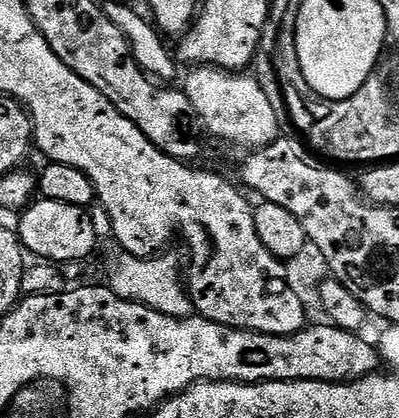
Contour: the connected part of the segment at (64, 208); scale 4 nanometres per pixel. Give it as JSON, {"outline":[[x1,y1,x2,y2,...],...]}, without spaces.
{"outline":[[36,200,22,210,23,217,17,224,19,240,32,258,43,263,64,263,63,261,83,261,95,249,99,233,95,230,95,221,84,207,73,207,69,203]]}

